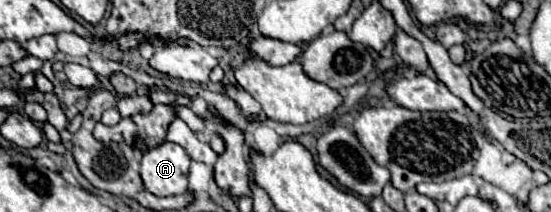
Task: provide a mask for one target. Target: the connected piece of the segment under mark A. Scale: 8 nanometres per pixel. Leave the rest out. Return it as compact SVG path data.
M164 142L148 150L140 160L140 176L154 196L176 196L188 192L190 156L178 144Z

